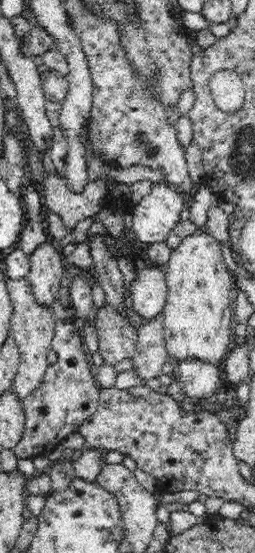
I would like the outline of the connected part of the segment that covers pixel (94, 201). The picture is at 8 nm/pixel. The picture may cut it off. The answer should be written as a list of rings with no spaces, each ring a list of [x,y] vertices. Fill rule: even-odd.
[[[52,171],[43,180],[43,186],[46,207],[63,219],[68,231],[72,231],[82,219],[93,216],[103,208],[100,203],[104,203],[104,182],[94,182],[84,193],[79,194],[70,189],[67,178],[58,176],[56,172]]]

